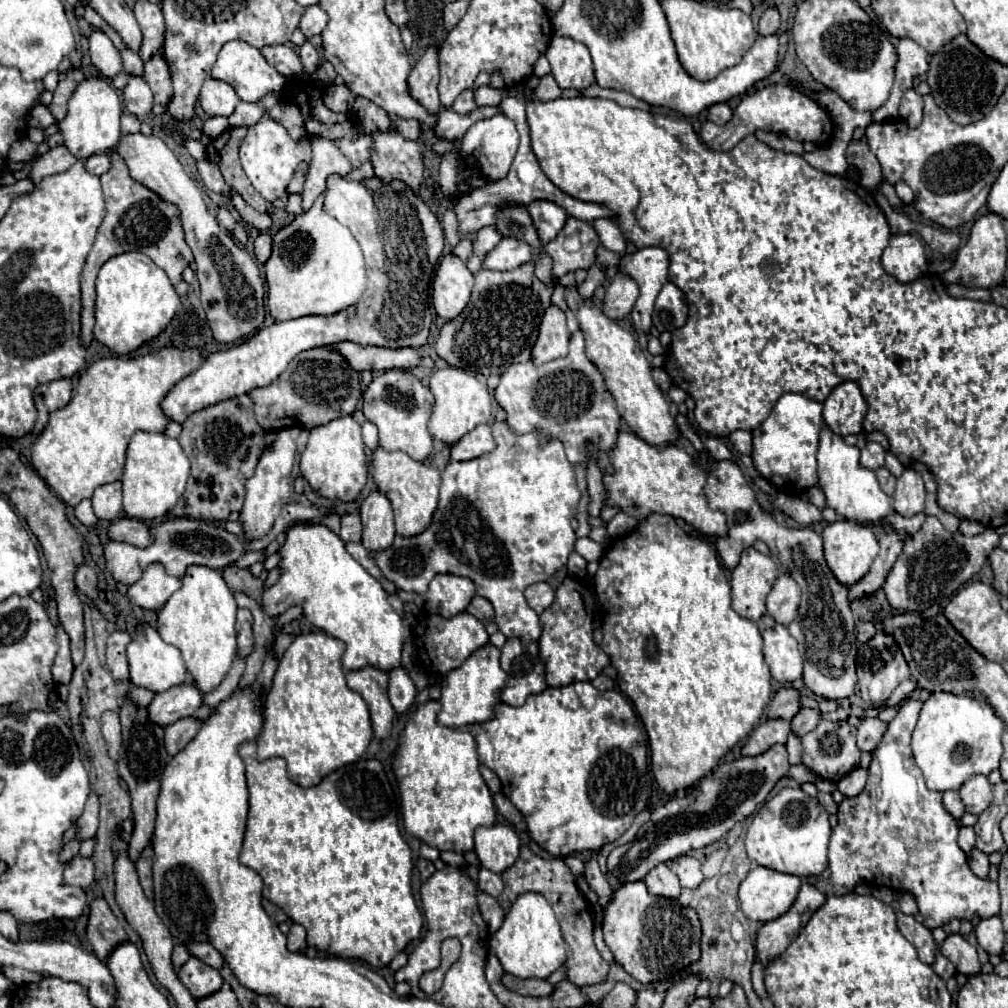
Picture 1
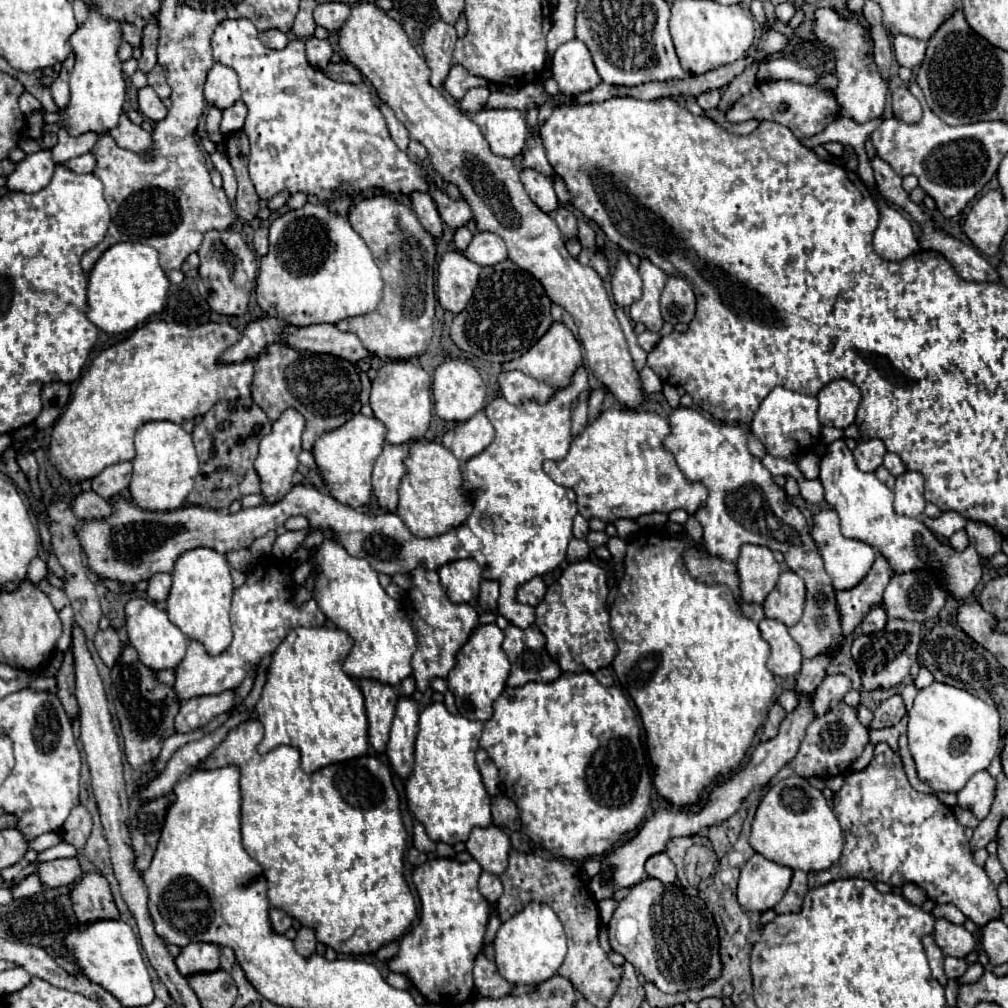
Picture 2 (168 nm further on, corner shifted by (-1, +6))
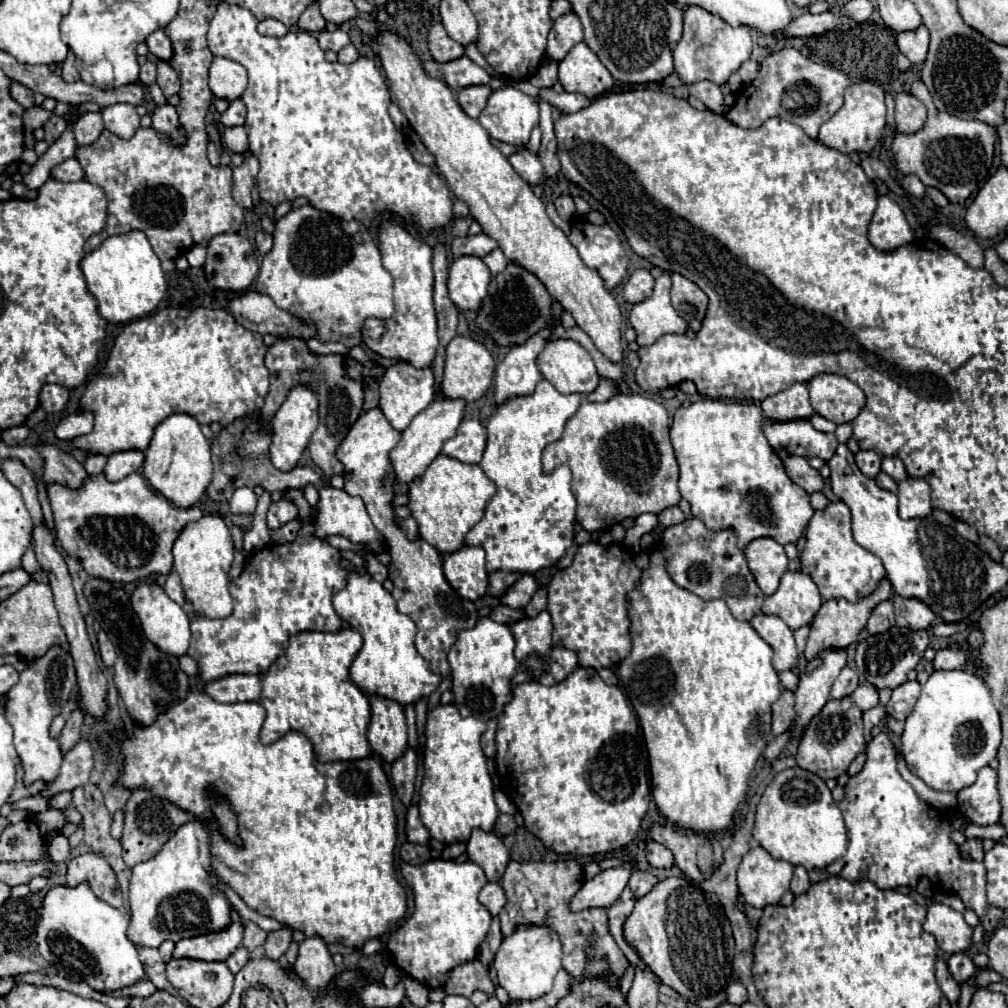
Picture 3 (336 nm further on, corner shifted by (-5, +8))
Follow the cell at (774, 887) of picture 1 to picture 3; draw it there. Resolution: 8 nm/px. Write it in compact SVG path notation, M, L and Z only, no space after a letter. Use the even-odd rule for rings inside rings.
M756 845L738 865L738 889L744 901L756 909L776 905L790 887L794 865L770 857L770 853Z

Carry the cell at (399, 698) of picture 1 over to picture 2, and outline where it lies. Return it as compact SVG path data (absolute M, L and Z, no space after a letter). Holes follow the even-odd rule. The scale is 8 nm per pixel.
M400 697L388 741L388 759L400 777L408 777L414 765L414 741L418 735L420 707L412 697Z

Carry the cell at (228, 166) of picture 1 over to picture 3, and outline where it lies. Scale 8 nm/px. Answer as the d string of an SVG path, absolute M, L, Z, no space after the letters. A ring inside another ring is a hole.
M254 155L246 157L244 163L232 171L232 197L244 209L252 209L250 189L254 185L256 175L258 175L258 159Z

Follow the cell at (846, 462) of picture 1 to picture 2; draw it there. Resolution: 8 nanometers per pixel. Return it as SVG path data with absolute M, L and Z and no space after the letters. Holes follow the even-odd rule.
M838 439L830 443L820 457L820 481L826 493L826 501L836 513L840 515L842 521L842 533L850 539L860 539L878 549L888 561L890 567L896 573L906 573L914 571L920 567L932 567L940 571L944 589L956 597L968 597L976 583L982 577L982 567L980 567L980 555L976 553L974 545L970 543L964 551L954 551L948 541L938 539L934 533L930 533L922 521L912 519L912 517L902 517L894 511L894 493L888 489L884 483L876 479L874 473L864 473L856 467L854 455L844 443L844 439Z

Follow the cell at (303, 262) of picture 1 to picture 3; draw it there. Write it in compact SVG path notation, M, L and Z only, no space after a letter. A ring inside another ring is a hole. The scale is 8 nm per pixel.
M302 205L290 211L276 223L274 247L262 259L258 279L254 283L258 293L270 295L278 307L290 315L316 327L316 339L322 343L338 341L346 347L362 343L362 325L368 317L388 319L394 313L392 277L382 265L380 249L370 231L360 221L344 221L330 213L318 211L312 205Z

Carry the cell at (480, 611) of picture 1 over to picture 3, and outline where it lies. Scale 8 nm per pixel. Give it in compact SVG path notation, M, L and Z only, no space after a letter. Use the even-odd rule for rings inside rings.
M492 571L492 573L490 573L490 587L488 587L488 591L490 591L494 597L500 597L518 577L520 577L520 573Z

